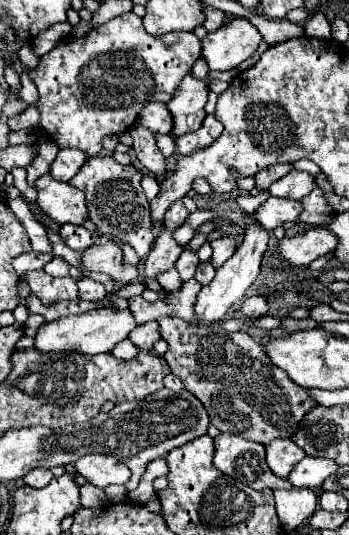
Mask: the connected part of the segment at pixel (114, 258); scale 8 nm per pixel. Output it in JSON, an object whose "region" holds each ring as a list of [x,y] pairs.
{"region":[[[112,242],[94,244],[90,246],[90,250],[84,250],[82,266],[92,272],[104,272],[114,282],[120,282],[120,284],[128,284],[138,276],[138,268],[130,268],[122,264],[122,250]]]}

